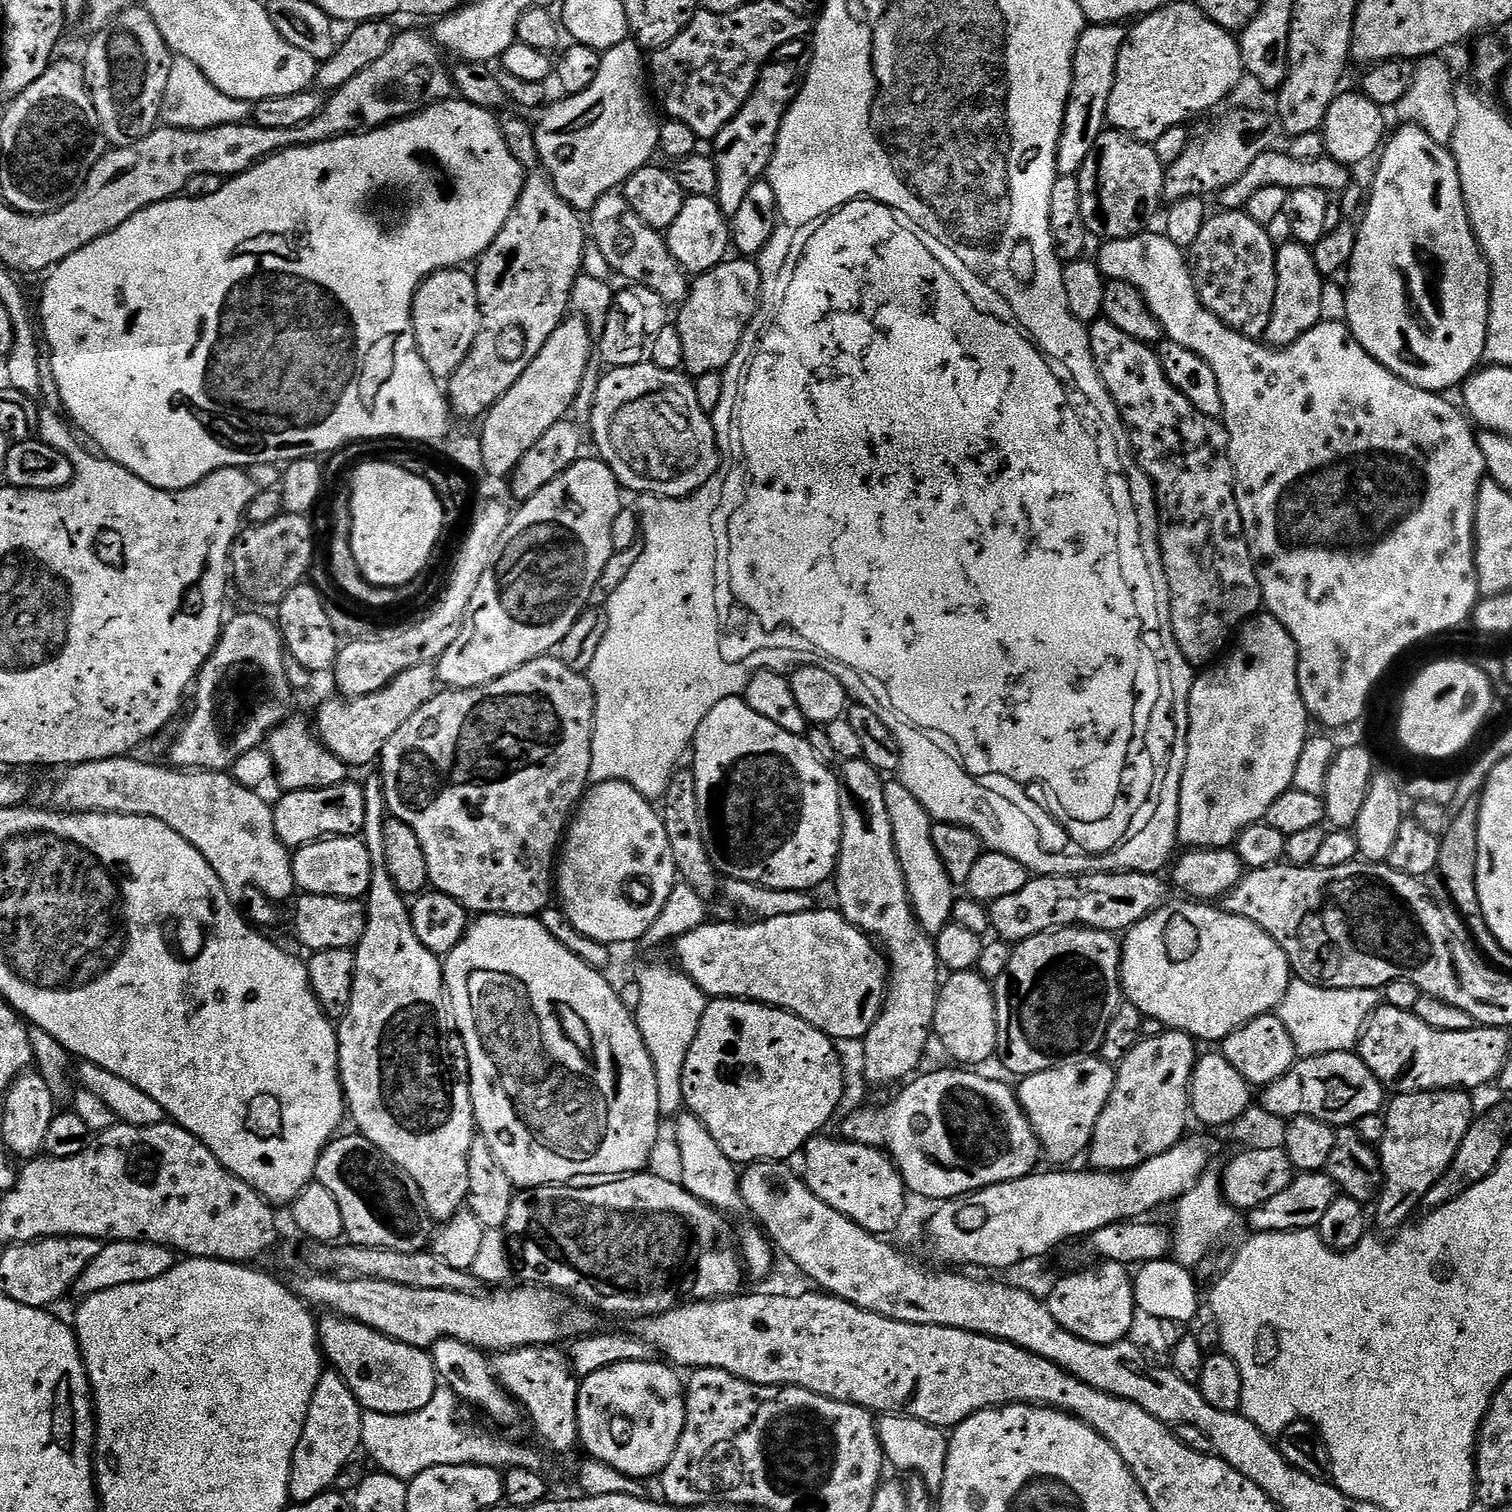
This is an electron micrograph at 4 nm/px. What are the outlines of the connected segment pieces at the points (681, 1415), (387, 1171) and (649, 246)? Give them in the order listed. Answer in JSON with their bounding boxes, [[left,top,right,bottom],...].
[[578,1363,686,1480],[315,1135,434,1252],[590,190,690,306]]

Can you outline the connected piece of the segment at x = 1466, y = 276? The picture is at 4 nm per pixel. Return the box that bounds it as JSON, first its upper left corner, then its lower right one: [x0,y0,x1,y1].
[1344,124,1492,394]

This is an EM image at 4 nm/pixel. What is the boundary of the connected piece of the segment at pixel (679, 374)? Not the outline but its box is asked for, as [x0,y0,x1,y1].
[592,363,720,496]

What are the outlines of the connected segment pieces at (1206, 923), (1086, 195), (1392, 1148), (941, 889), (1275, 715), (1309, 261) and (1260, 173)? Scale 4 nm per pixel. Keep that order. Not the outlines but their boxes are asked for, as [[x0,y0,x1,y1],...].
[[1120,902,1294,1042],[1078,130,1166,241],[1374,1088,1474,1234],[885,778,958,938],[1176,614,1310,849],[1263,242,1325,348],[1218,150,1354,212]]

